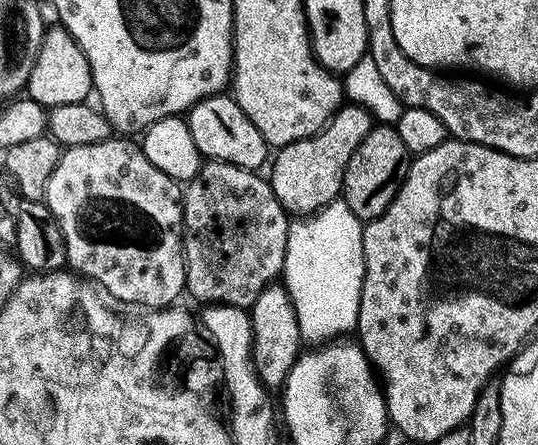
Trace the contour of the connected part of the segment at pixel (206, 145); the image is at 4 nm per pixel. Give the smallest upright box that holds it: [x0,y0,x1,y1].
[187,94,271,172]

